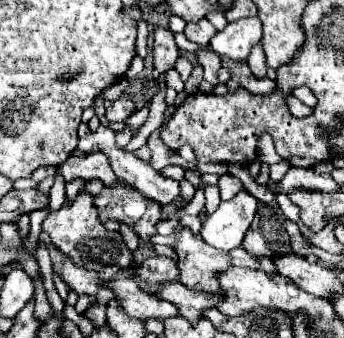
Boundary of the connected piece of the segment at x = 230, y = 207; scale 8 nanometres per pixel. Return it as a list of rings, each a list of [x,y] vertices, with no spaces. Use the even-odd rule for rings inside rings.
[[[240,192],[236,198],[220,202],[218,210],[204,220],[200,236],[210,246],[222,252],[230,252],[242,244],[256,210],[258,200],[248,192]]]

